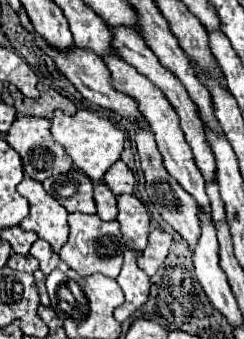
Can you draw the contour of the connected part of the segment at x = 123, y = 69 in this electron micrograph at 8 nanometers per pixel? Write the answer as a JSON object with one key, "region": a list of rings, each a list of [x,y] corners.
{"region":[[[107,56],[107,58],[103,58],[103,62],[107,64],[107,68],[111,72],[115,90],[125,92],[125,94],[129,94],[137,100],[139,110],[143,112],[143,116],[147,118],[147,122],[149,122],[149,126],[155,134],[155,140],[157,140],[157,146],[159,146],[159,152],[163,156],[163,164],[165,164],[167,172],[197,200],[199,208],[203,208],[205,214],[211,216],[211,208],[209,208],[211,204],[209,204],[209,198],[207,198],[207,192],[205,192],[203,174],[199,174],[199,168],[195,166],[195,160],[191,158],[191,148],[187,146],[187,140],[183,138],[183,130],[179,130],[179,118],[175,118],[173,106],[167,102],[167,98],[163,96],[163,92],[157,86],[153,86],[147,78],[143,78],[143,74],[139,74],[133,66],[123,62],[121,58]]]}

